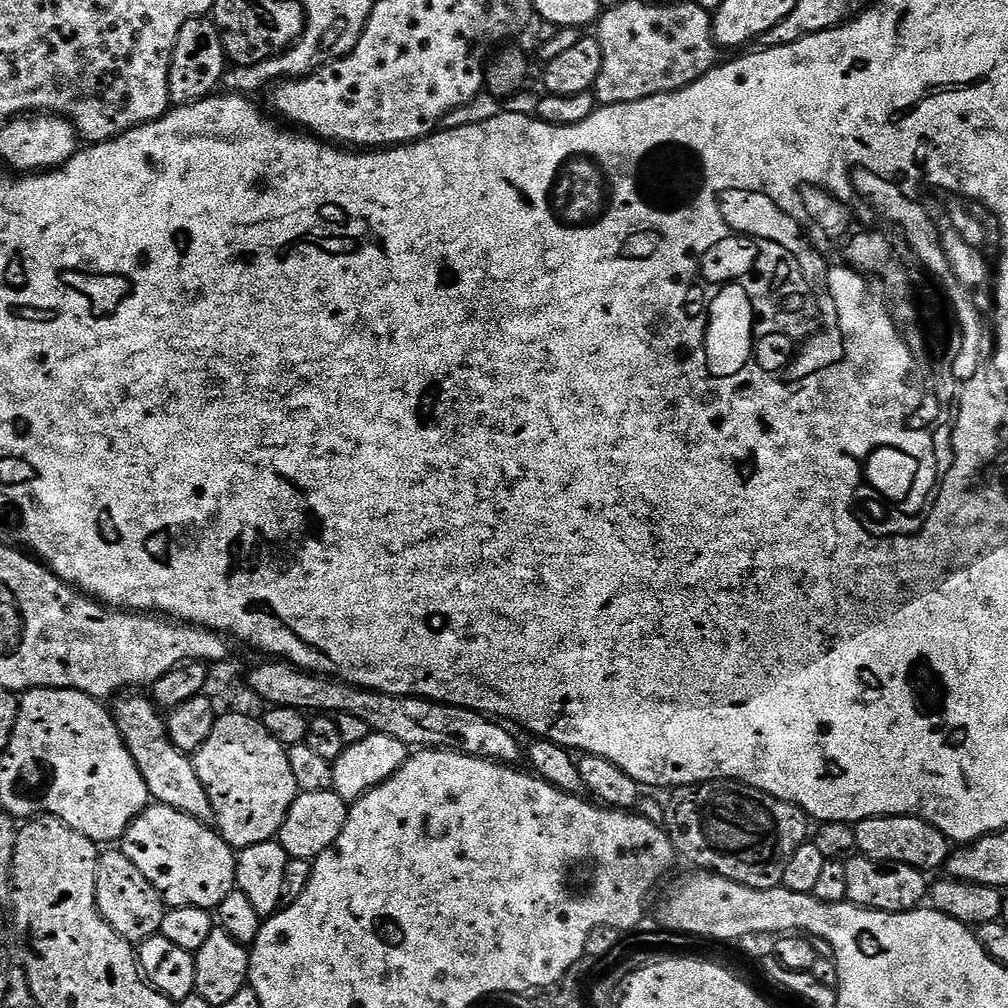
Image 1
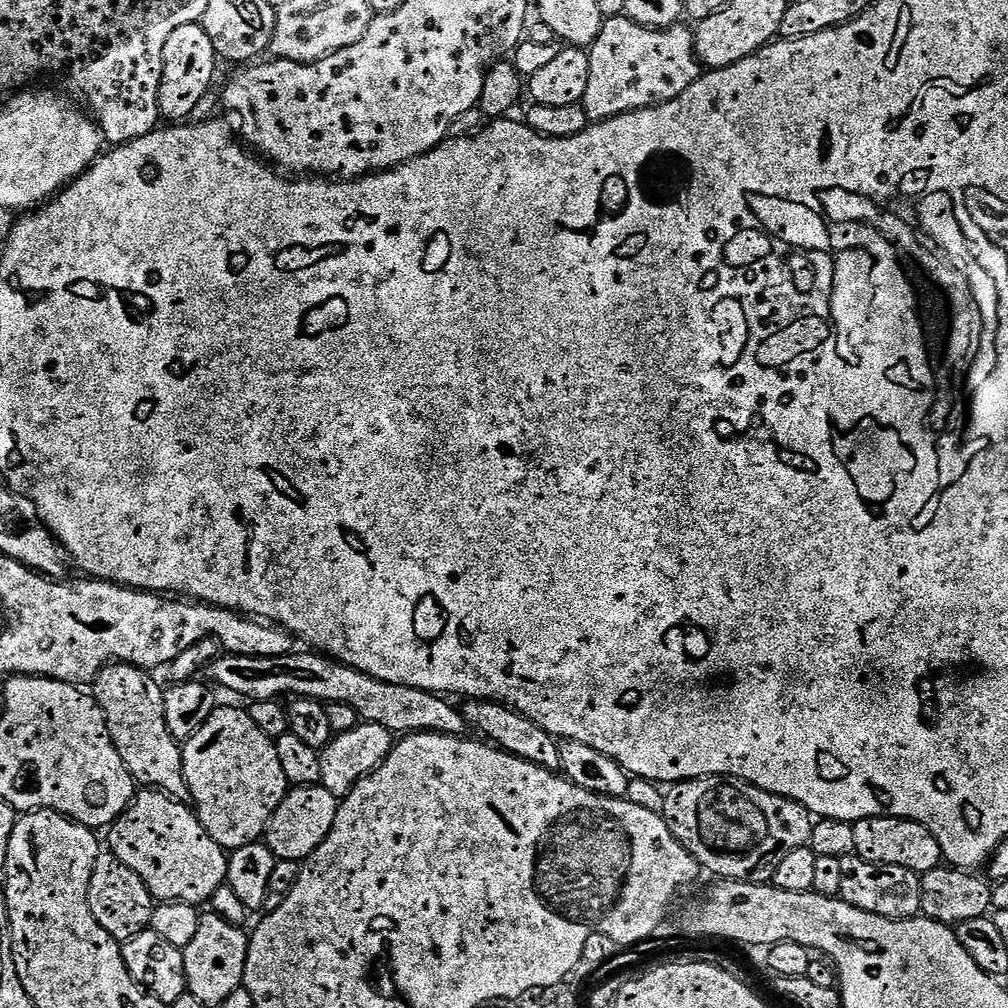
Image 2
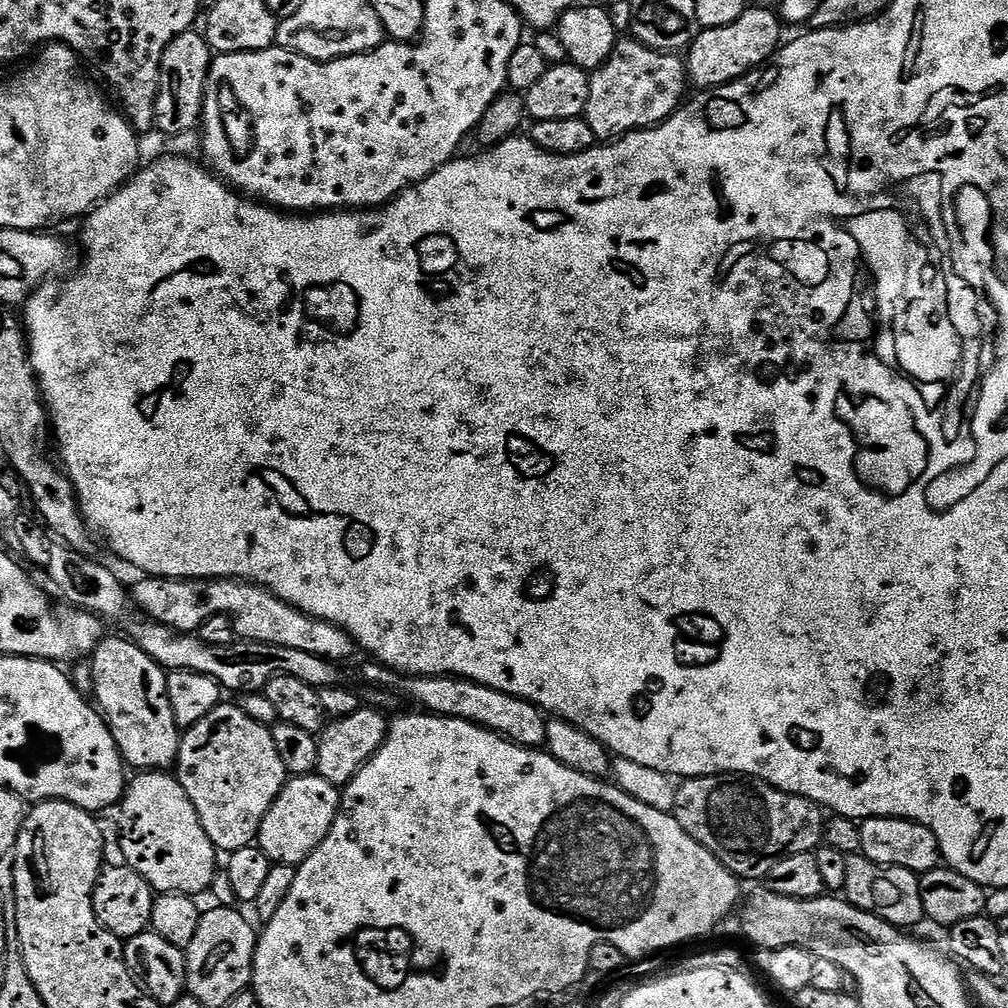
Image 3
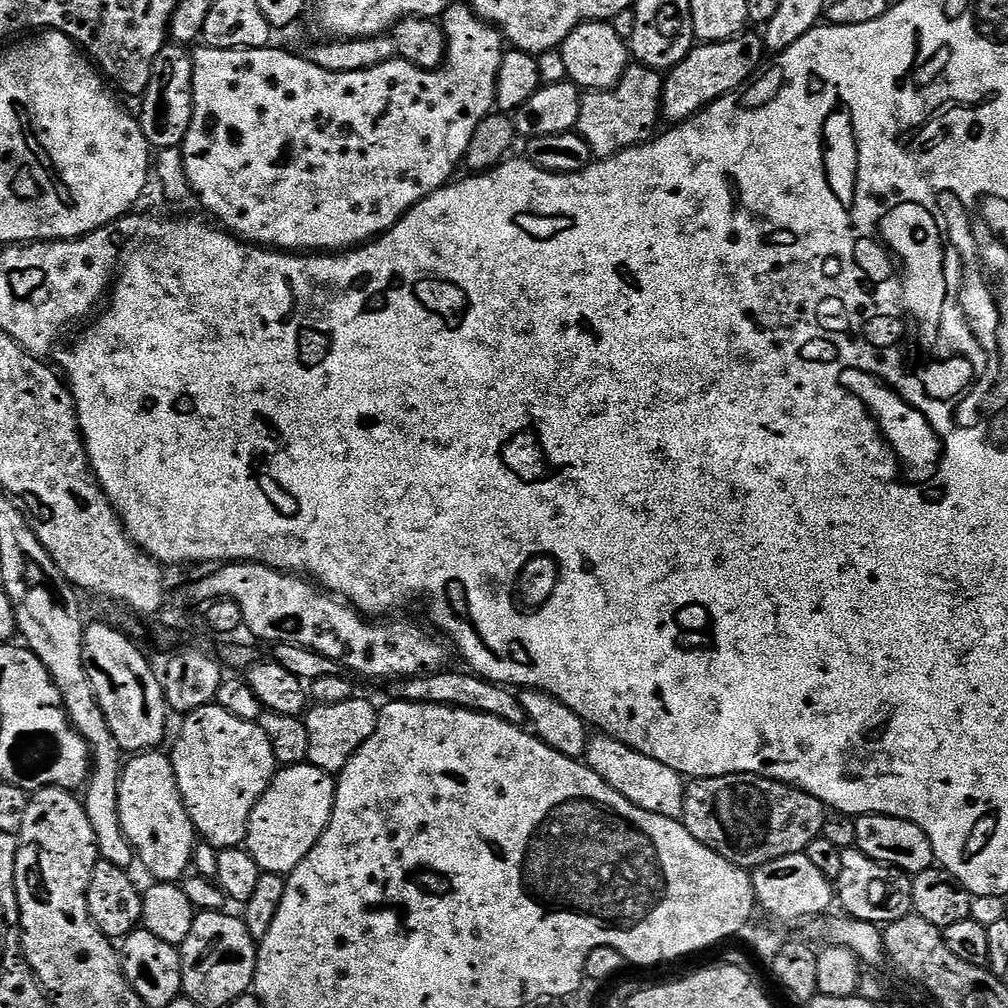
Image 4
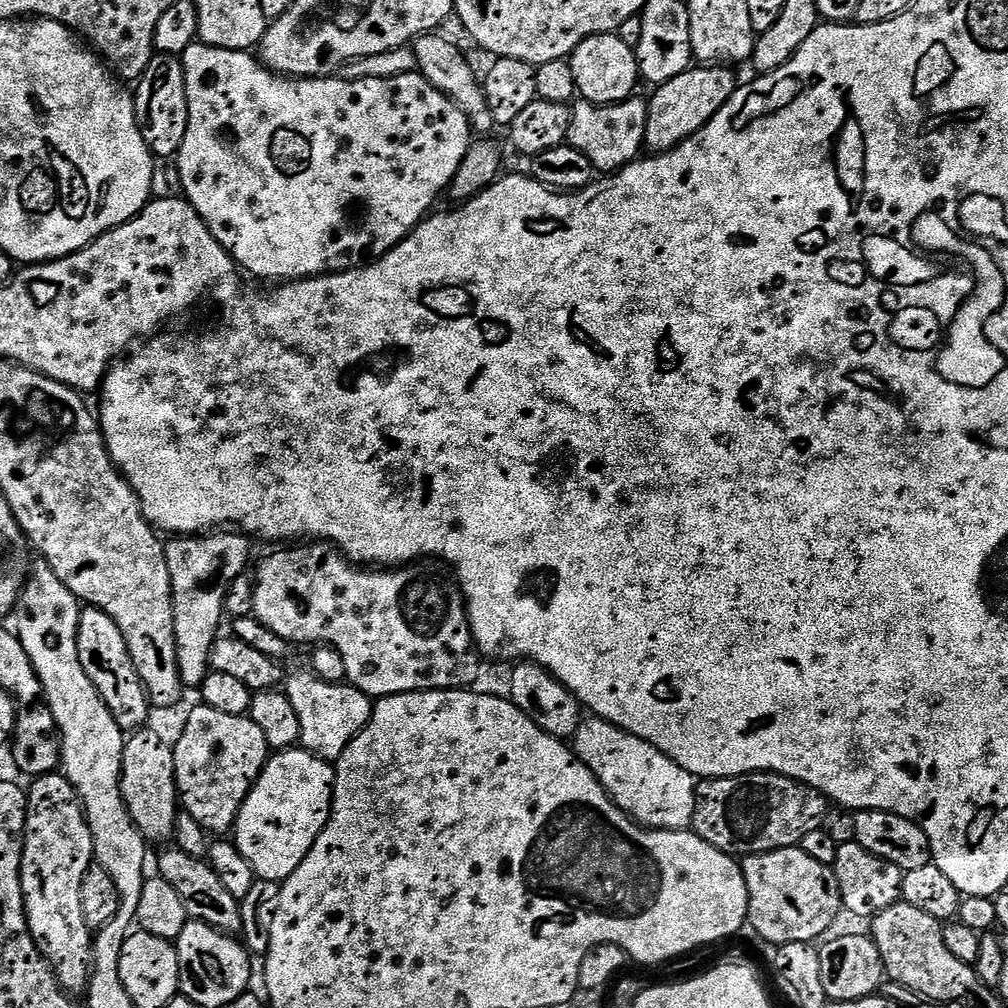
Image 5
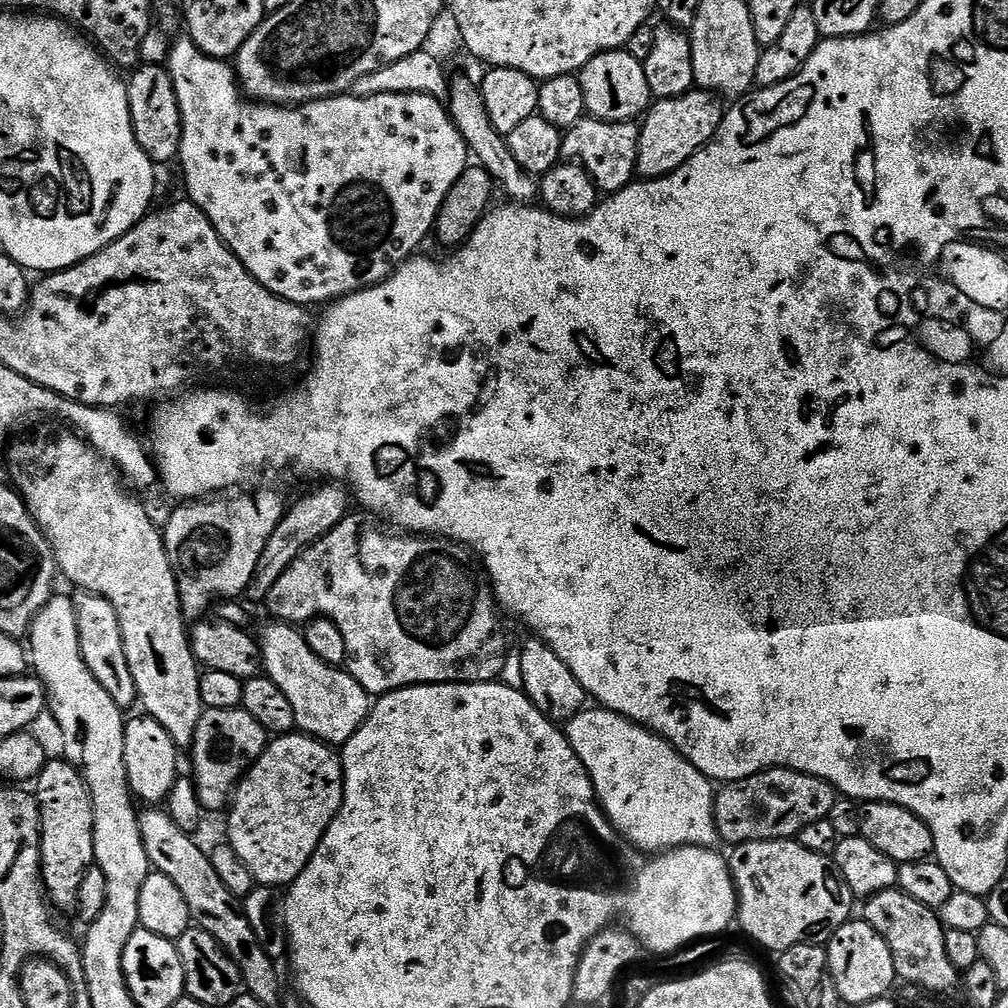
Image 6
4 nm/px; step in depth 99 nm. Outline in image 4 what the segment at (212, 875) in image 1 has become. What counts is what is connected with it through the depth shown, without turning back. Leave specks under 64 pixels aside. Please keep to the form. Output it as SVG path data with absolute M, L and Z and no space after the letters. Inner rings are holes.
M153 750L133 755L123 765L118 786L118 818L130 842L135 859L144 863L156 882L180 882L192 868L198 833L182 802L178 782L174 778L171 755Z

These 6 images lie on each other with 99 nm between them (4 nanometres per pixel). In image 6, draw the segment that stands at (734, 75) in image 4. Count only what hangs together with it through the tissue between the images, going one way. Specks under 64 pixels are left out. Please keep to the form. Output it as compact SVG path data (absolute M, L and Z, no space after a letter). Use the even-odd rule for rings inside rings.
M693 90L665 100L657 99L652 107L648 109L640 124L640 141L638 142L638 162L636 171L643 179L658 180L663 176L670 175L678 170L694 154L701 152L716 136L720 124L724 121L726 104L715 92Z

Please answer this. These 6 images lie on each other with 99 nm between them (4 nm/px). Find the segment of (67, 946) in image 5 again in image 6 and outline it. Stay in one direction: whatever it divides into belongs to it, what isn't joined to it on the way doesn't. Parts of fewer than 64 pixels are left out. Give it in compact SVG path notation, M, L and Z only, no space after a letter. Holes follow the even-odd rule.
M49 759L34 780L34 795L40 803L40 876L44 882L45 893L57 909L72 908L82 886L82 878L93 867L94 854L94 806L92 795L86 782L80 776L79 768L69 760Z

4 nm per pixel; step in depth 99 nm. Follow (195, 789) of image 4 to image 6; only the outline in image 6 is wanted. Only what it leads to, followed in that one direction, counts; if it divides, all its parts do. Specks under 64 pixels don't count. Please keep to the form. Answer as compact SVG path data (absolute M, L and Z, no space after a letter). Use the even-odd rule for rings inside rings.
M243 707L205 711L196 727L190 749L190 772L196 781L200 807L205 813L229 807L236 785L243 780L244 773L255 764L269 743L269 733L262 726L258 726L258 722L254 722L254 718L250 718L250 714Z

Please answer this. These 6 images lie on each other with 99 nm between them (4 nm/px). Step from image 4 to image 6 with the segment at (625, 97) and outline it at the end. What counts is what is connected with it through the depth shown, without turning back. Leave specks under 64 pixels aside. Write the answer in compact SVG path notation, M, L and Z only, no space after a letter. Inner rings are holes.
M585 118L563 133L561 161L577 164L590 174L601 193L611 194L633 183L637 175L640 124L636 122L606 122Z

